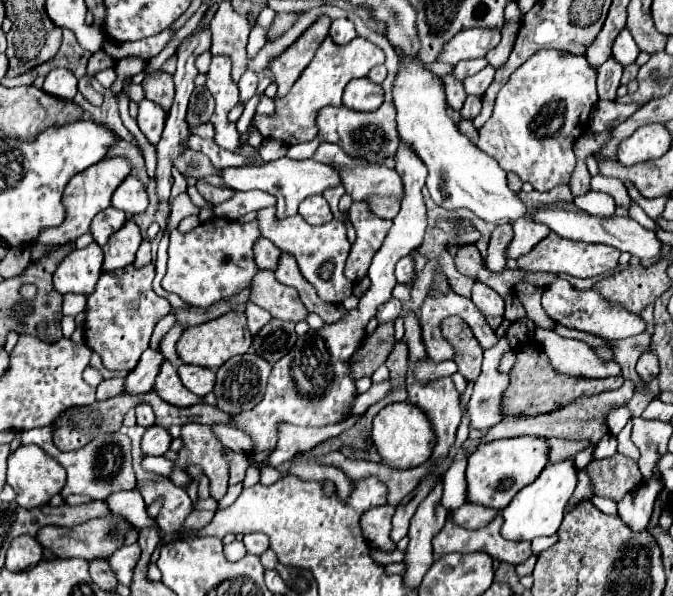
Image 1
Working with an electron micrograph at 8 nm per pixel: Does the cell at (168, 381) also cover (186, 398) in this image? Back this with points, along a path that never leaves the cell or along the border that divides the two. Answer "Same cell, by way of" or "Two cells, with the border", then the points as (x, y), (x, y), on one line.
Same cell, by way of (173, 392)

